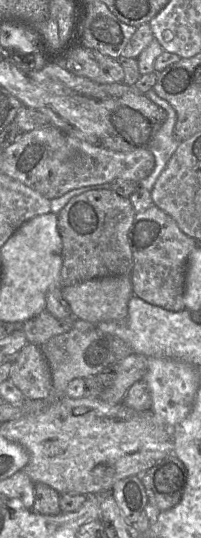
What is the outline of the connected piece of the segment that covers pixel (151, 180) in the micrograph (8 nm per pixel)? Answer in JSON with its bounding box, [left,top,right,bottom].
[139,89,181,192]

